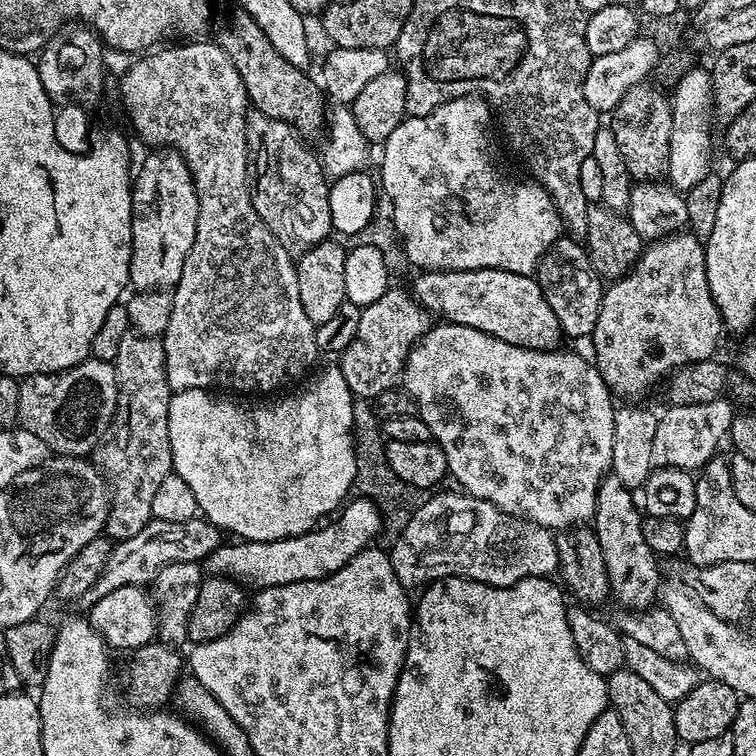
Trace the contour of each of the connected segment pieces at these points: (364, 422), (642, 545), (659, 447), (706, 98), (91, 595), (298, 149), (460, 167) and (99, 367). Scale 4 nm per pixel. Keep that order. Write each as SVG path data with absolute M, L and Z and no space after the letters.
M359 398L353 399L352 409L352 441L354 442L354 454L356 455L356 482L355 491L365 500L373 500L382 513L382 532L388 538L400 535L406 526L410 515L410 503L408 495L410 489L407 484L390 470L390 462L386 462L386 450L384 445L386 437L382 431L382 420L375 407L369 401Z
M605 476L596 495L592 529L602 546L613 599L616 598L623 609L638 611L651 607L657 601L661 580L660 562L646 543L641 528L643 515L633 496L633 491L624 487L616 476Z
M728 398L702 402L701 404L674 404L668 413L658 419L658 431L654 434L654 465L656 468L683 468L700 470L717 455L716 447L725 443L732 431L733 401Z
M687 69L677 79L674 94L671 95L672 118L670 138L670 162L668 163L667 181L672 188L686 194L703 178L710 174L710 114L712 115L712 78L707 69Z
M195 518L186 522L166 522L153 519L134 538L119 541L113 547L110 562L106 570L98 578L98 582L78 601L81 609L87 610L98 602L98 598L106 598L113 590L122 586L148 586L156 579L156 575L166 566L174 562L203 562L222 542L220 529L214 527L209 520Z
M252 110L244 127L251 168L250 187L254 210L266 222L270 234L282 242L293 258L318 246L318 242L333 235L330 222L329 177L325 176L319 155L303 144L295 128L278 118Z
M476 94L459 96L442 106L435 108L430 114L425 116L408 116L386 138L382 145L384 153L380 156L380 176L378 172L378 184L388 195L388 200L392 203L392 220L396 223L396 232L400 235L400 240L404 243L404 256L413 264L413 269L427 270L430 272L461 272L462 270L506 270L514 274L532 276L540 264L540 260L548 253L548 249L555 245L562 236L562 221L558 210L552 201L552 195L543 188L541 184L533 182L531 179L511 180L508 176L500 173L500 168L496 165L496 160L492 157L492 124L494 128L494 112L487 99Z
M89 358L66 372L23 377L19 386L19 423L30 434L38 434L38 438L46 442L49 453L58 456L87 457L99 448L109 435L122 404L116 365L110 360Z

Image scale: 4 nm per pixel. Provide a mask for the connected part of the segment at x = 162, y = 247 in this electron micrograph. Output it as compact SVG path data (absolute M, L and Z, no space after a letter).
M171 148L152 150L137 167L132 182L132 253L130 254L131 287L138 292L158 292L175 289L182 278L182 266L190 246L194 246L194 234L198 230L198 194L192 185L192 175L180 153Z

